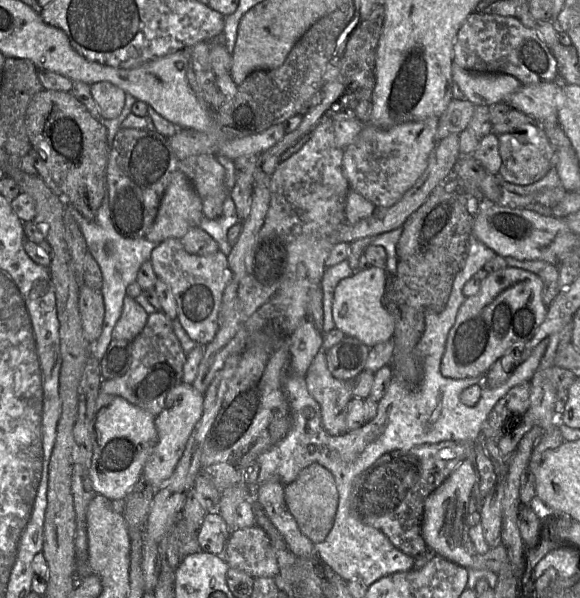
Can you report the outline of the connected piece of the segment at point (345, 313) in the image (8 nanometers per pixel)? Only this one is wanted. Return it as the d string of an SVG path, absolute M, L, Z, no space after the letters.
M376 266L356 270L350 277L342 279L334 292L333 319L335 327L345 336L352 336L369 348L394 336L395 317L381 303L385 292L387 272Z

